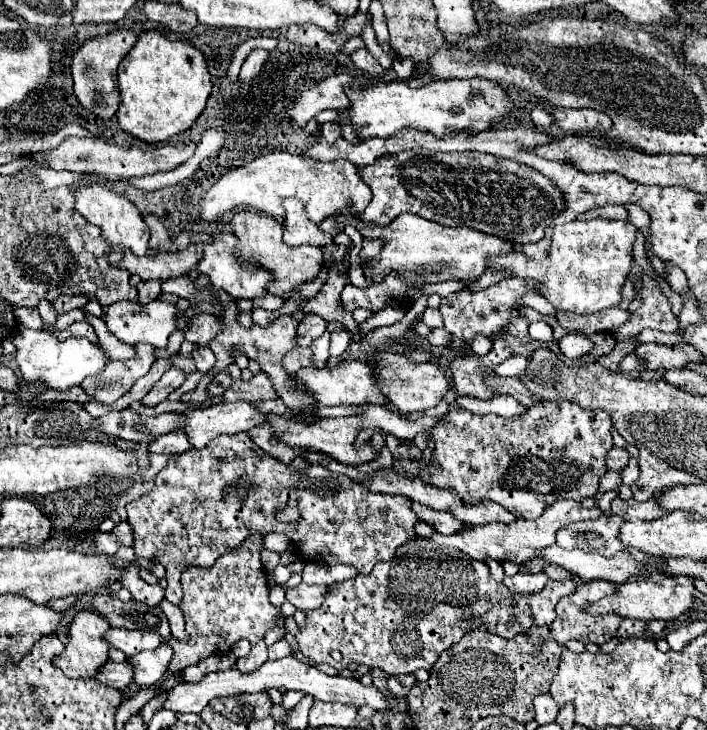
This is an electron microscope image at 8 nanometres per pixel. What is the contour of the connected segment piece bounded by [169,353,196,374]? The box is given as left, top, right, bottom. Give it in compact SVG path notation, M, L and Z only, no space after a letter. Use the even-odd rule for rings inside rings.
M175 353L169 358L169 360L172 362L172 366L176 366L181 370L184 370L186 374L190 374L196 370L193 358L180 358L178 353Z

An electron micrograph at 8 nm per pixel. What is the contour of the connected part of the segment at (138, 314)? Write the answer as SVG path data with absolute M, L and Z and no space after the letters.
M152 300L150 304L140 304L140 302L116 302L112 306L108 306L106 314L104 314L104 322L108 326L108 330L122 342L126 344L152 344L156 348L166 348L168 338L172 332L186 332L192 326L192 320L188 320L184 316L184 312L178 308L178 304L174 302L164 302L164 300Z

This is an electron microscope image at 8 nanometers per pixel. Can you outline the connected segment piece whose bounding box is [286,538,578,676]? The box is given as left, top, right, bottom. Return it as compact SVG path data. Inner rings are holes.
M414 538L402 544L390 562L378 564L370 574L330 584L322 606L306 612L306 626L296 628L294 620L286 618L286 628L294 634L302 654L314 662L326 662L336 670L356 662L380 668L390 676L410 674L420 668L432 670L438 656L456 642L456 600L468 600L464 610L524 610L524 616L514 612L496 616L488 626L488 632L496 636L514 638L532 626L552 624L558 600L572 594L576 586L578 580L574 578L550 580L542 592L518 596L504 584L496 584L484 562L472 560L456 548L434 544L434 540ZM332 650L342 654L340 662L332 660Z

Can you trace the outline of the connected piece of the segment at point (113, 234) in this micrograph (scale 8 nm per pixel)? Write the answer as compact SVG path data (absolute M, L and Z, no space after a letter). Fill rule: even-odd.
M86 184L82 188L76 188L76 210L94 226L100 226L102 230L102 240L106 240L112 246L122 246L130 248L136 256L146 256L148 254L148 240L150 240L150 230L144 224L138 208L128 202L124 196L112 192L110 188L102 184Z

